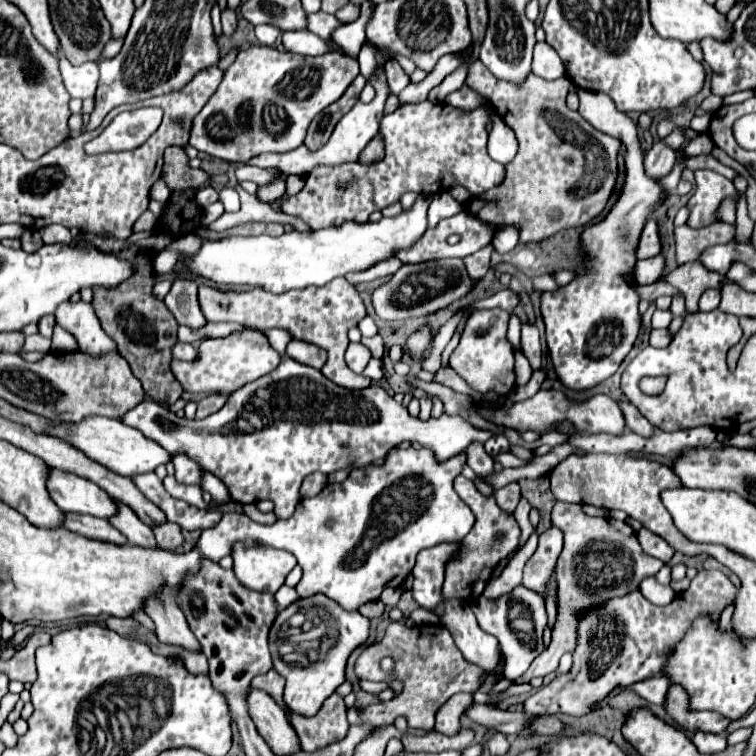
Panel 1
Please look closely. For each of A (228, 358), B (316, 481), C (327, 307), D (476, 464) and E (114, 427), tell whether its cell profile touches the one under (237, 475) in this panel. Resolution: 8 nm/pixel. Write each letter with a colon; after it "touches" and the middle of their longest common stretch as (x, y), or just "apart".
A: touches (257, 378)
B: touches (307, 476)
C: touches (340, 384)
D: touches (473, 443)
E: touches (146, 437)

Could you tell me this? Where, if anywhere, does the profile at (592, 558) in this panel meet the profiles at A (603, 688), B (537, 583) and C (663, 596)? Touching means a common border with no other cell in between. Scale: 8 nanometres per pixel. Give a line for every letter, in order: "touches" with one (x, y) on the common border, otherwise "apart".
A: touches (595, 608)
B: touches (563, 544)
C: touches (645, 578)

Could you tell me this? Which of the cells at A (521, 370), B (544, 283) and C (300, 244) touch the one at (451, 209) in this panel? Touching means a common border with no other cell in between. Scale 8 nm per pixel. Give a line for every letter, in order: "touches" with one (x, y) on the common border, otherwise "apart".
A: apart
B: apart
C: touches (427, 210)

